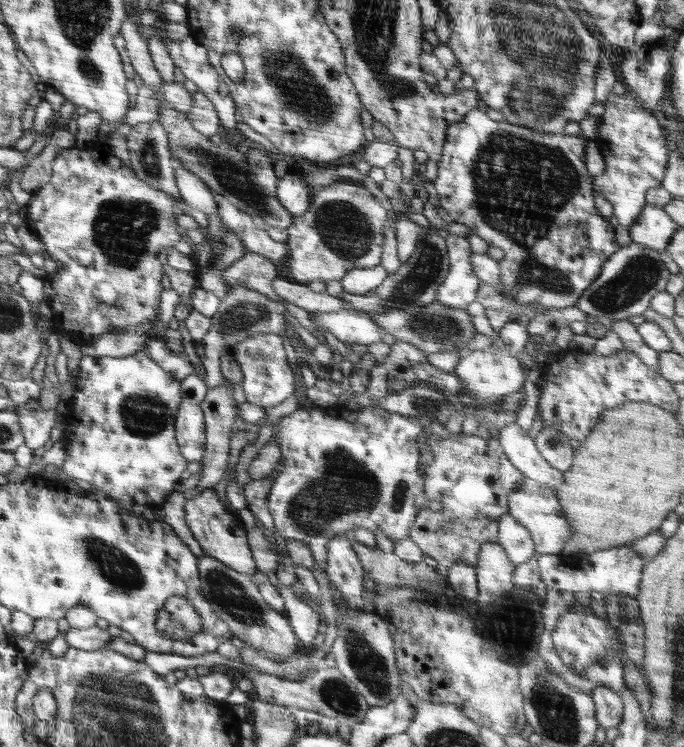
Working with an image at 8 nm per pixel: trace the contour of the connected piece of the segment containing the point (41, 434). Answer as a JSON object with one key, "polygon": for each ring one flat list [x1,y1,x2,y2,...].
{"polygon":[[20,403,14,408,18,414,18,422,24,435,24,444,32,449,32,452,40,446,44,446,50,440,50,431,56,423,58,411,55,409,43,409,36,411,27,403]]}

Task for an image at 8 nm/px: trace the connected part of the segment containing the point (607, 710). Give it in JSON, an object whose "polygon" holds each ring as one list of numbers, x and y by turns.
{"polygon":[[598,686,592,689,595,717,599,726,605,730,617,728,624,716,624,704,621,695,612,687]]}

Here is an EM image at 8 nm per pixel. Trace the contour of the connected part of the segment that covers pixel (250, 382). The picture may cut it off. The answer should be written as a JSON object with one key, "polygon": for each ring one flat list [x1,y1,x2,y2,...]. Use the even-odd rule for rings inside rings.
{"polygon":[[274,333,252,335,244,341,236,343,229,353,240,364,244,378,237,388,242,400,248,404,256,404,264,409,268,406,276,406,292,397,297,390,294,384,295,373,288,365,280,335]]}

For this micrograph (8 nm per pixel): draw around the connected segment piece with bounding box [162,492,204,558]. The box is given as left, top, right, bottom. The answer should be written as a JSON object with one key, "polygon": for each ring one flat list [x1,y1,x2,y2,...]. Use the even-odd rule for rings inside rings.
{"polygon":[[173,492,162,504,162,519,172,526,174,533,190,547,190,551,196,557,200,558,204,555,204,550,186,523,186,511,184,511,186,501,183,493]]}

